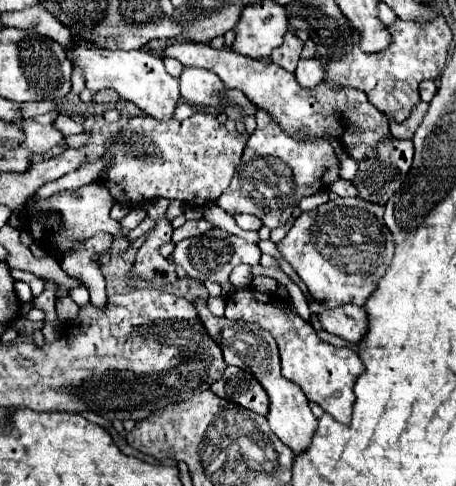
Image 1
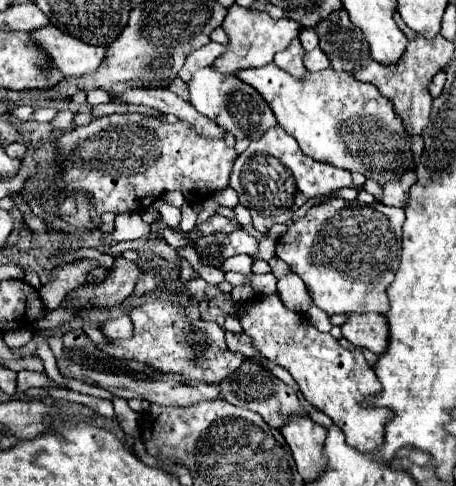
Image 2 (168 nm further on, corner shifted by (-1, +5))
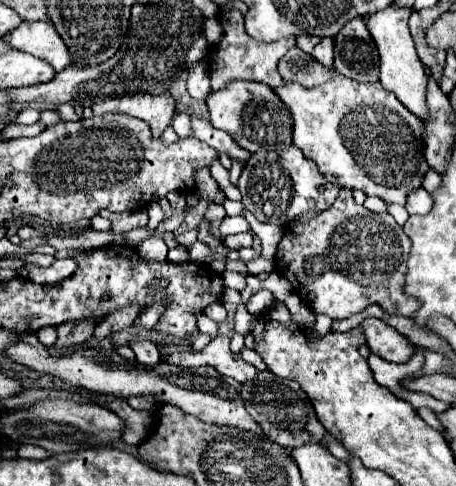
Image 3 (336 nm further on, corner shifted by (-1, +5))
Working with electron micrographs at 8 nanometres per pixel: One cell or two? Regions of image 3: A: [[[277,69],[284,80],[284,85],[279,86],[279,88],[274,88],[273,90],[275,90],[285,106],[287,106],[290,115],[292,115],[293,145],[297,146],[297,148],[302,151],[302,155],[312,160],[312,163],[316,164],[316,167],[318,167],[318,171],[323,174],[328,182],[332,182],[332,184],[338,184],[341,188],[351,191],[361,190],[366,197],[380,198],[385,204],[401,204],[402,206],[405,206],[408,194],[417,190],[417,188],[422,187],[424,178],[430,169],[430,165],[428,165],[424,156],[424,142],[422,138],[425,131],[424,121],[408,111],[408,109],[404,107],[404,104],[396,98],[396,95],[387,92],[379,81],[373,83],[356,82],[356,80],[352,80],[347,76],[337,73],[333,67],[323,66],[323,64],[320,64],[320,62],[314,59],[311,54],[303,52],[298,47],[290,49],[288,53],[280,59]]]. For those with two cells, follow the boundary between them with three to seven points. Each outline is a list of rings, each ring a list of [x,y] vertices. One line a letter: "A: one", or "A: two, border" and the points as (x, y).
A: two, border (336, 72), (331, 80), (308, 88), (292, 81), (284, 81)

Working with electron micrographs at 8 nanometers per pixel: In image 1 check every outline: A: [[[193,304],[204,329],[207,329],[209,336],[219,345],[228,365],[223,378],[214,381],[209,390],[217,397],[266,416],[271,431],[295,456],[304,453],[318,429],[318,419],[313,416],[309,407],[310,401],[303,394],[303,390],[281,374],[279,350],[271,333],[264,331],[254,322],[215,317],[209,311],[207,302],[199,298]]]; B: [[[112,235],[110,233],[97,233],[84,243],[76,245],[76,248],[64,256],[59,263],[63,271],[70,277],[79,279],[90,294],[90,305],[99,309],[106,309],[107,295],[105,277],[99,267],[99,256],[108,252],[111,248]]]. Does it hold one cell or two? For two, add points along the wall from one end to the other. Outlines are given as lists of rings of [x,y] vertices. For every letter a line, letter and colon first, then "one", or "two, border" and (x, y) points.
A: two, border (228, 366), (236, 365), (246, 369), (262, 386), (269, 401), (267, 415)
B: one

